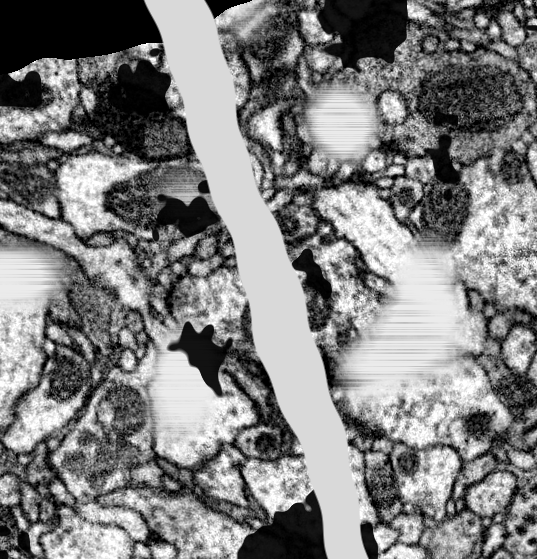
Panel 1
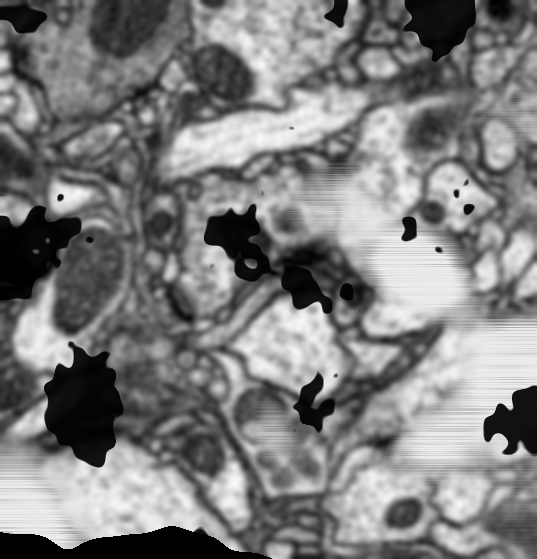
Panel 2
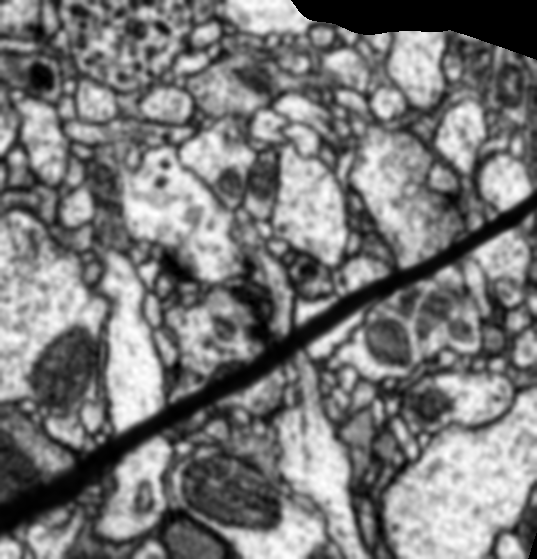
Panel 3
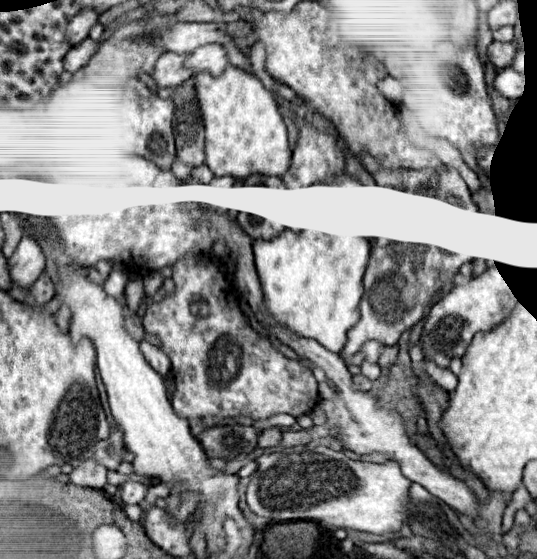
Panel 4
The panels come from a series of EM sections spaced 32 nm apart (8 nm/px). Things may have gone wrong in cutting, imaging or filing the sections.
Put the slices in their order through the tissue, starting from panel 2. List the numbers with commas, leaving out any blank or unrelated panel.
2, 1, 4, 3

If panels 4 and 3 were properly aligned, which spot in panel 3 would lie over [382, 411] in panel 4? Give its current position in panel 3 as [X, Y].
[335, 451]

